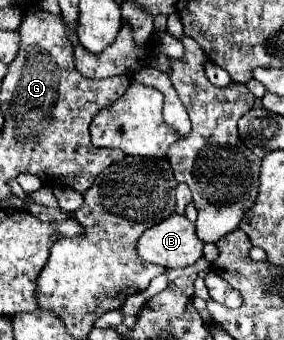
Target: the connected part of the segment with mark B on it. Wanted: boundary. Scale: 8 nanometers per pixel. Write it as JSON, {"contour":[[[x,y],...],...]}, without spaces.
{"contour":[[[178,213],[170,215],[168,219],[160,221],[158,225],[152,225],[138,239],[138,253],[142,255],[142,259],[156,263],[156,265],[170,267],[170,269],[194,265],[202,257],[202,249],[204,249],[204,243],[196,237],[196,225],[192,221],[188,221],[186,215],[178,215]]]}

